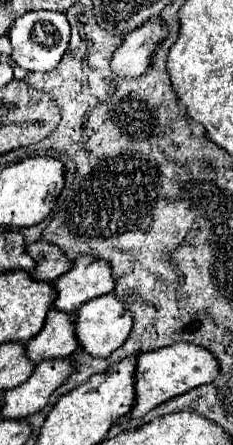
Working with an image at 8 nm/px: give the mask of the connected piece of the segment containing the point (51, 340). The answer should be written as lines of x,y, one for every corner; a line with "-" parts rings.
48,311
42,331
26,343
26,357
38,365
50,359
68,359
76,351
76,335
72,335
72,317
56,311

